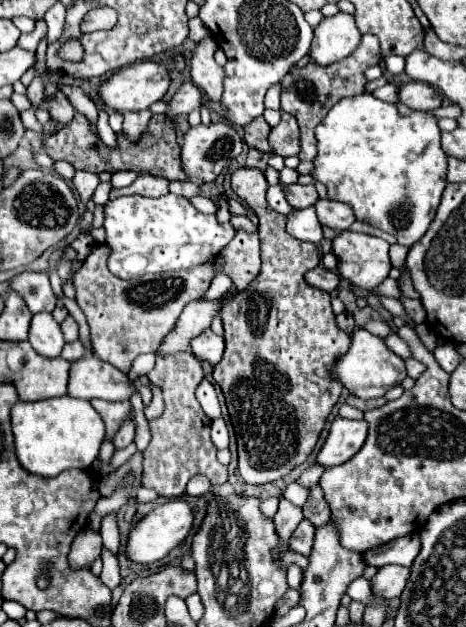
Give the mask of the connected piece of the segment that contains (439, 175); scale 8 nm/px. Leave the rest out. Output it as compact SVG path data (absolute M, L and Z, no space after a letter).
M373 95L341 99L339 105L335 105L315 129L319 153L313 161L313 177L327 187L329 199L351 205L359 221L365 221L387 233L395 233L399 245L411 247L423 237L433 221L447 183L447 155L441 149L439 133L437 119L427 111L413 111L411 115L403 117L397 113L393 103L381 101Z

